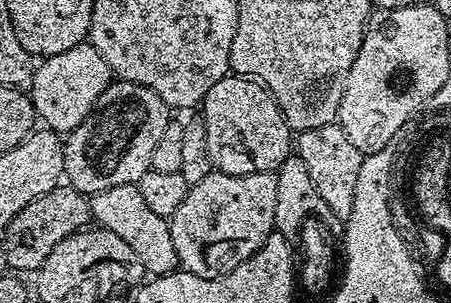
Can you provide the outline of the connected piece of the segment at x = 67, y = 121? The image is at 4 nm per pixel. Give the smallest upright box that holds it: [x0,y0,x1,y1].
[29,41,113,136]

